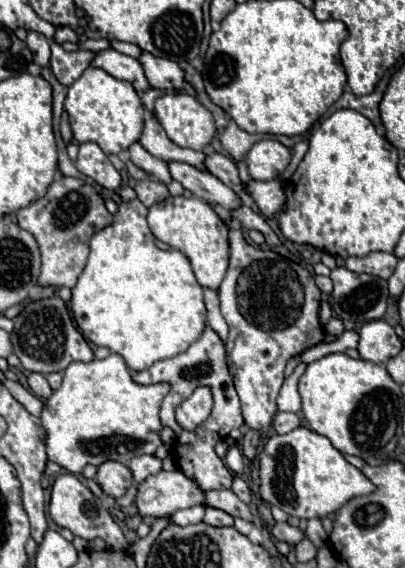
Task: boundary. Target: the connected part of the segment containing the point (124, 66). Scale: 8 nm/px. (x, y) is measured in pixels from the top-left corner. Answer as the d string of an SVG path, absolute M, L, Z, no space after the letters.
M113 48L109 50L103 50L95 56L93 60L93 66L97 68L103 68L105 72L109 72L111 76L119 78L119 80L127 80L135 86L135 90L149 90L149 82L145 78L145 72L141 68L141 62L137 58L131 58L131 56L125 56Z

